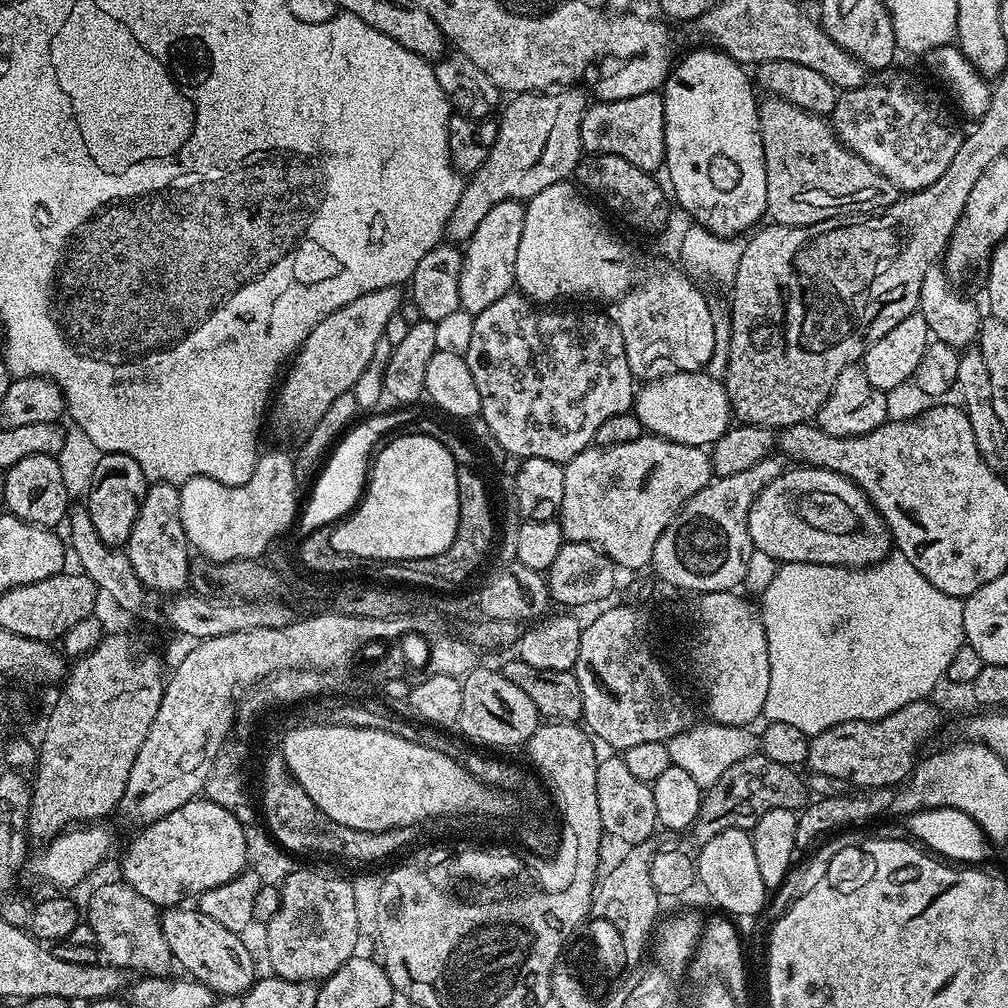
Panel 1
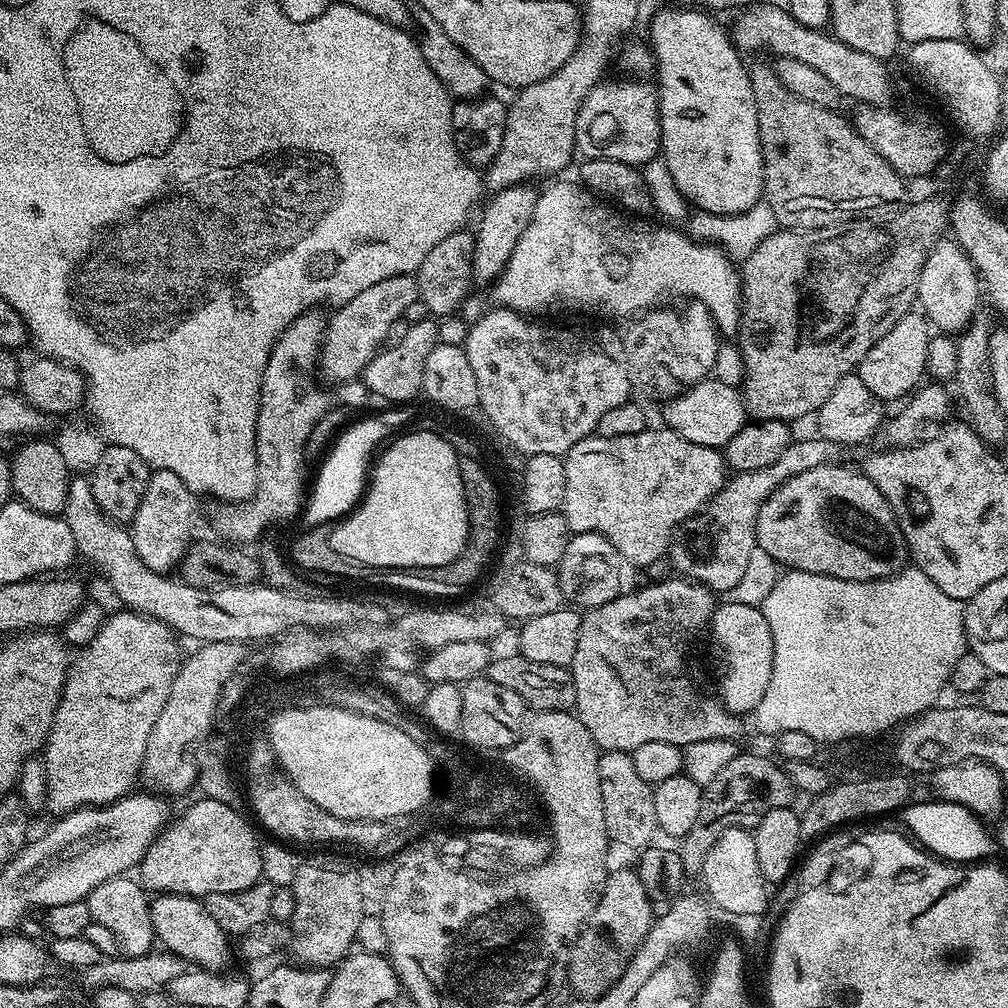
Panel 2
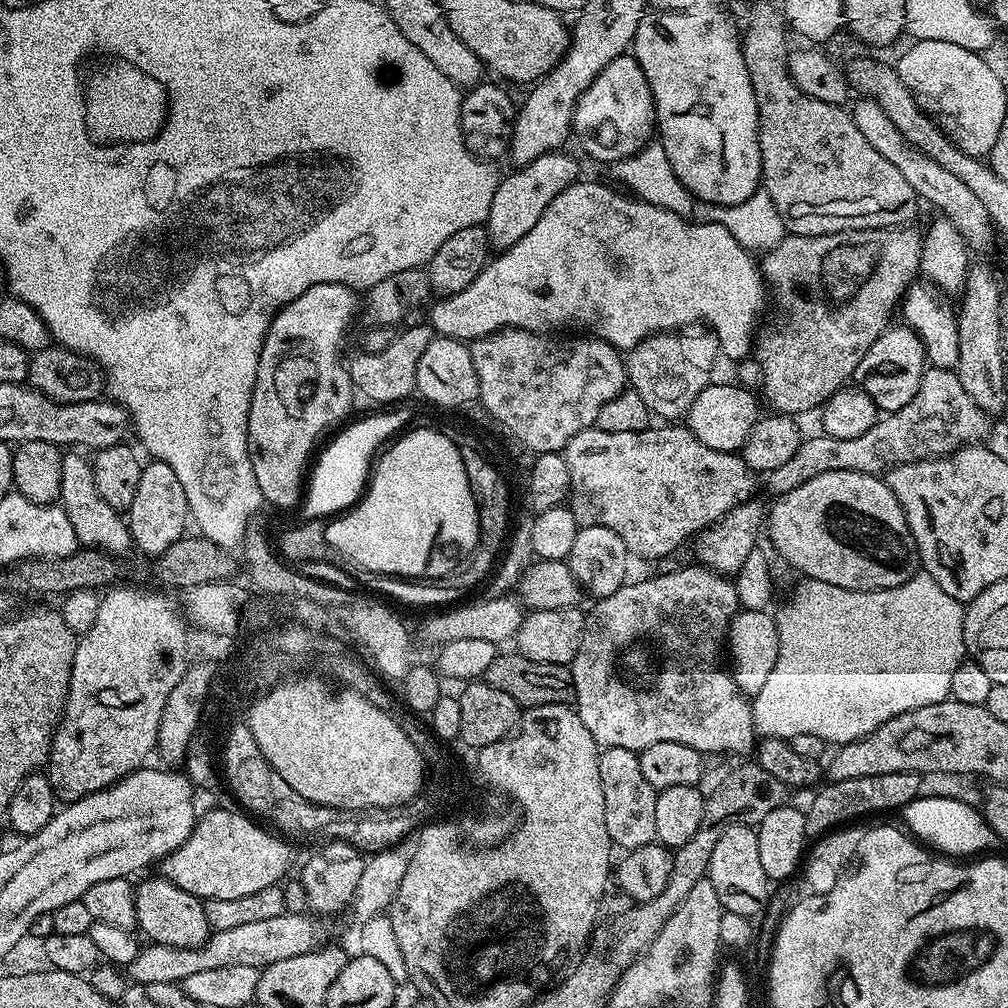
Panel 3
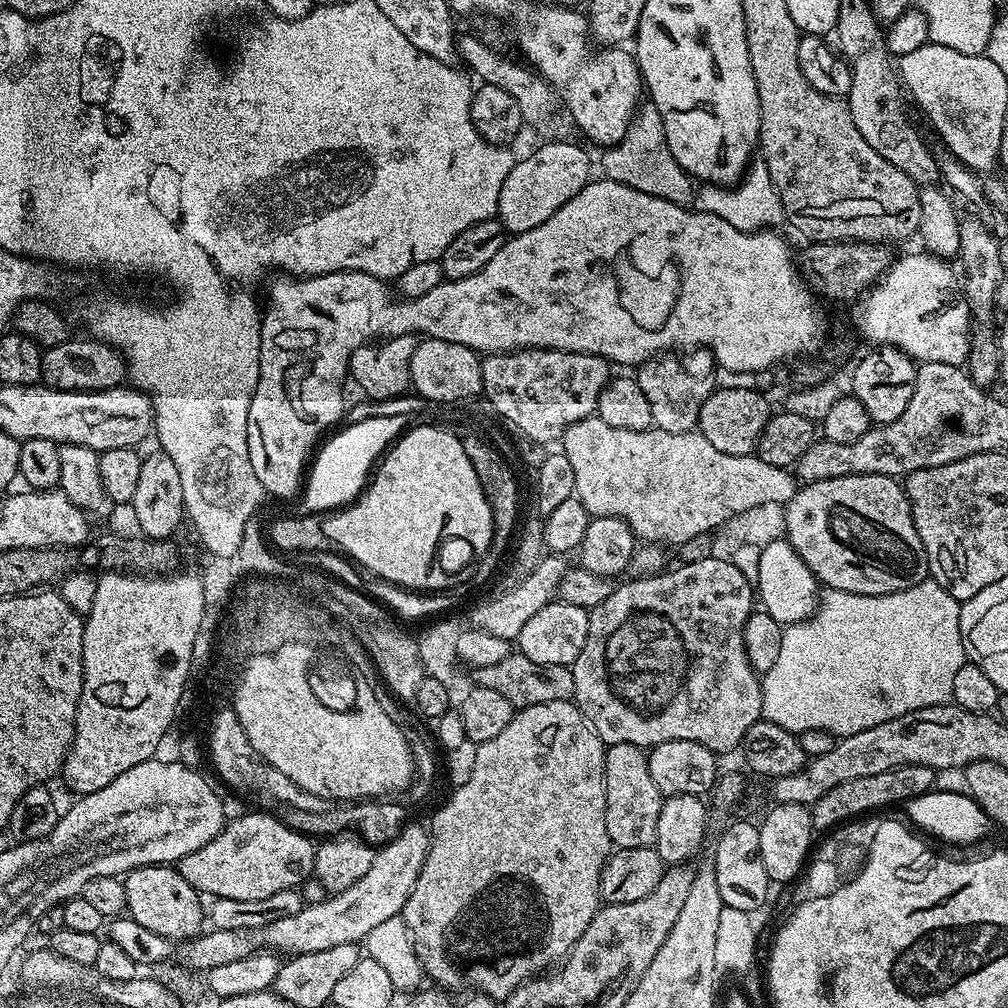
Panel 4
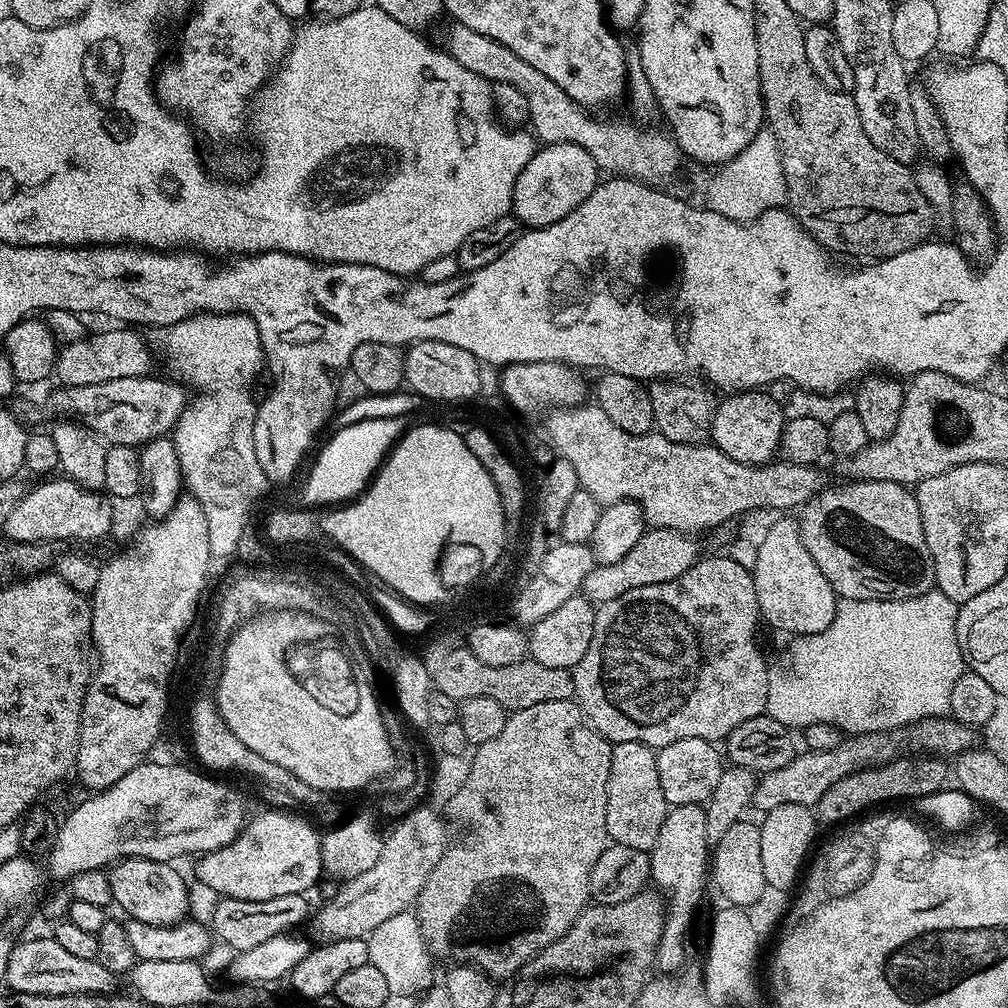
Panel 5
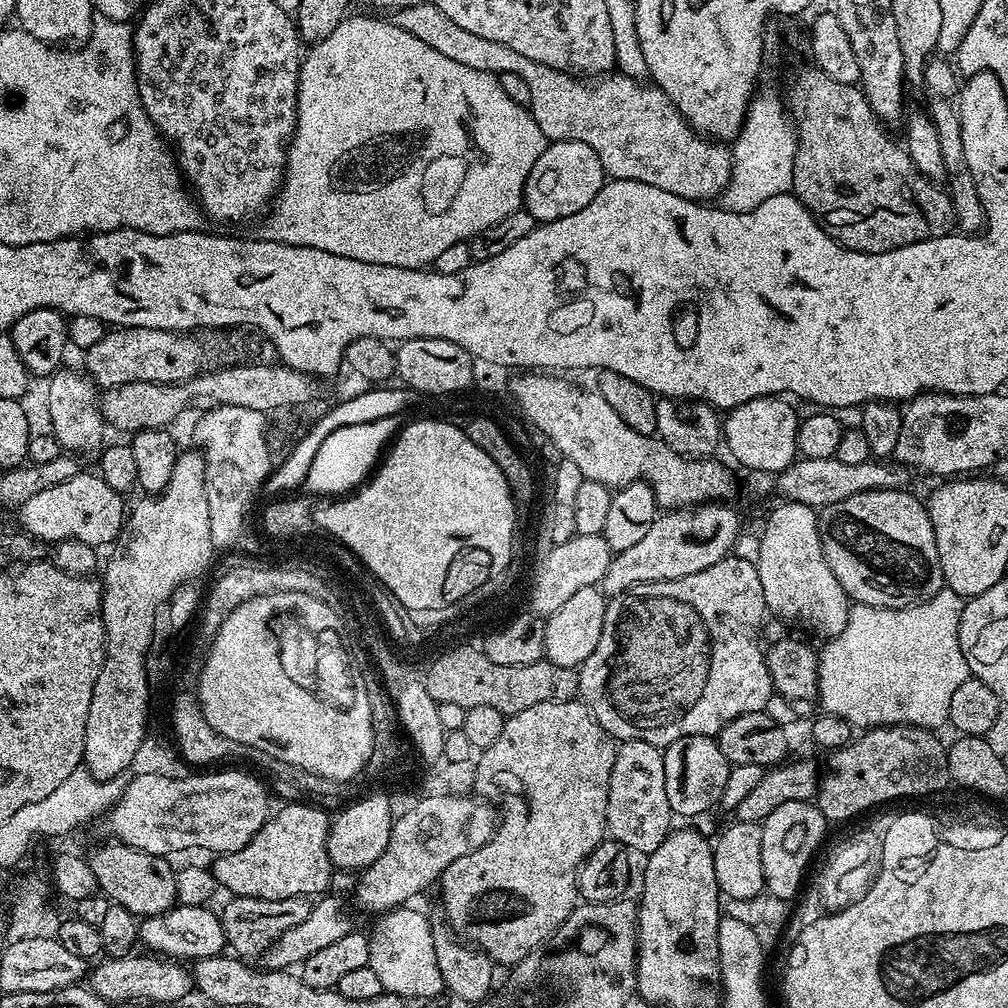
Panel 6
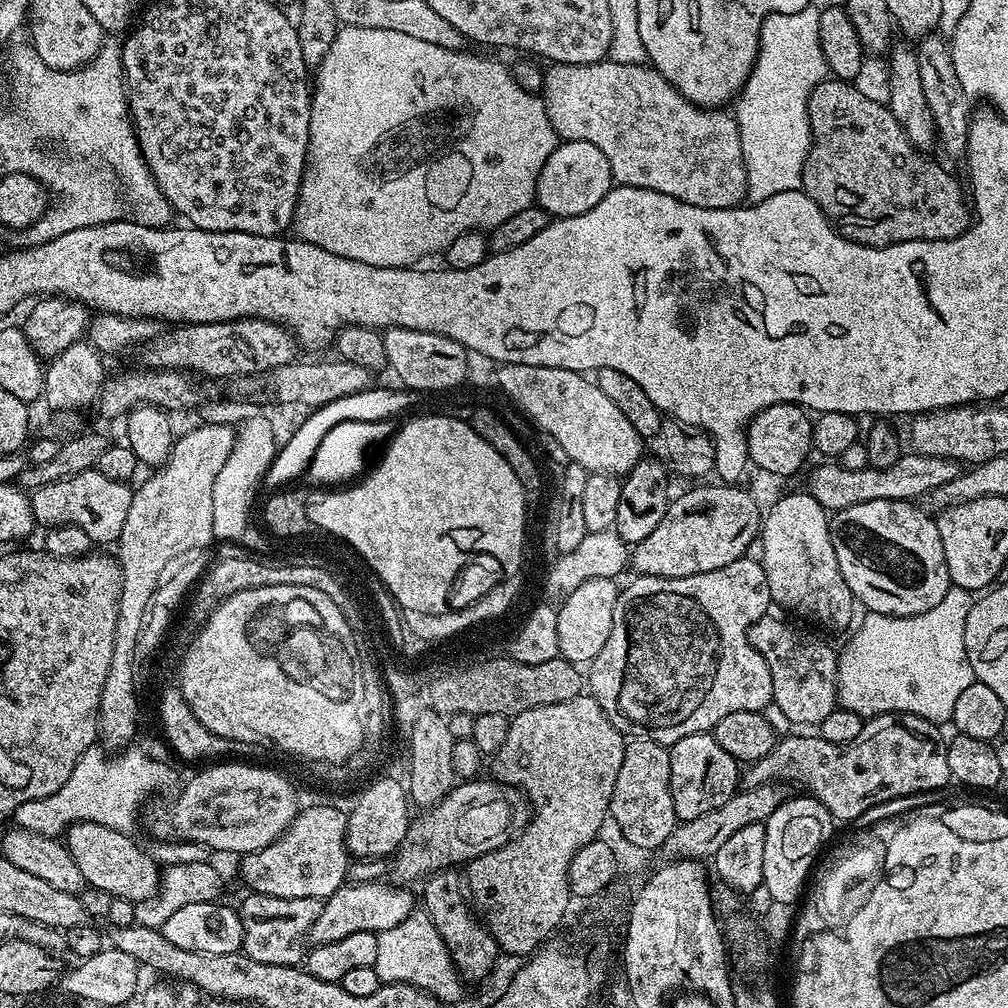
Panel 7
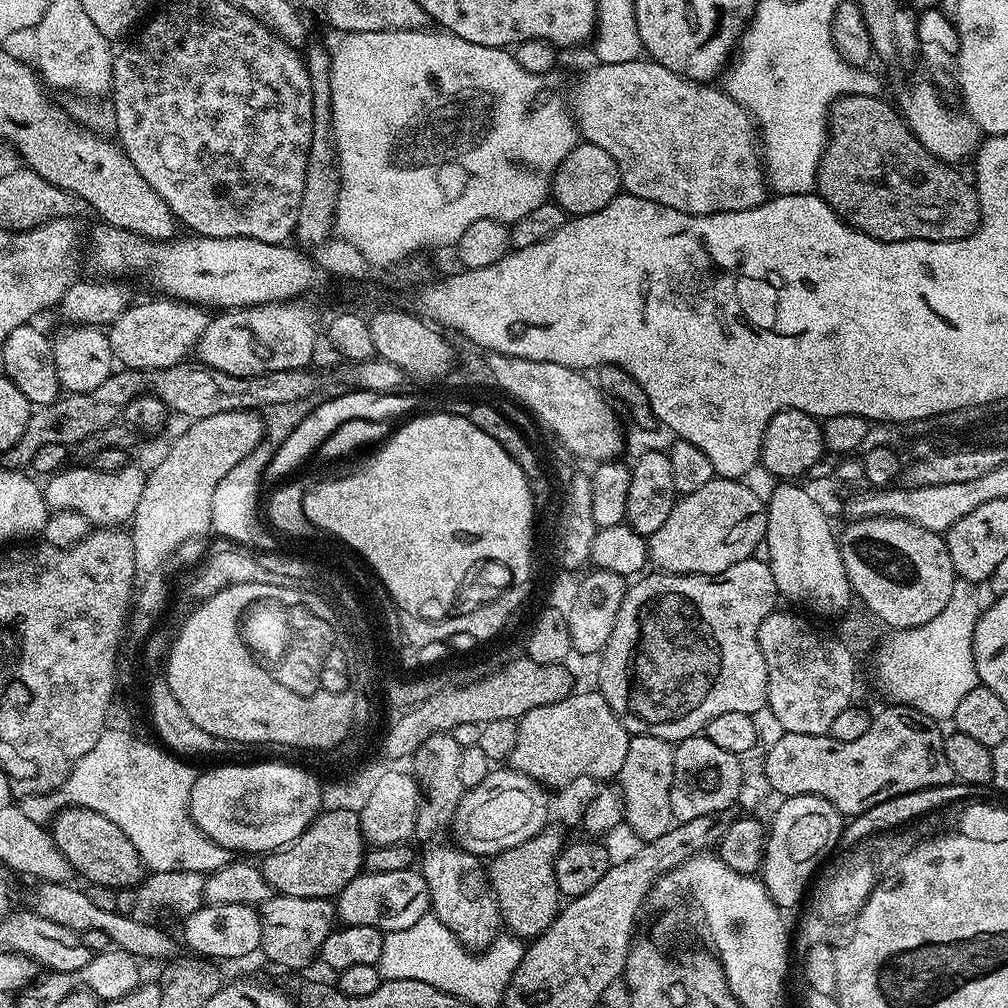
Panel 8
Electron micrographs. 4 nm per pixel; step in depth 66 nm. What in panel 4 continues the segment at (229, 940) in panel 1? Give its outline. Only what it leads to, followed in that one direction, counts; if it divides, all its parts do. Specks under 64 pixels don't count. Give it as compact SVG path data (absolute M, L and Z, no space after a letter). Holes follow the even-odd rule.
M151 864L135 868L123 877L126 890L126 912L134 922L162 934L162 938L173 942L192 939L205 927L206 908L200 905L201 893L196 891L175 867L167 864Z

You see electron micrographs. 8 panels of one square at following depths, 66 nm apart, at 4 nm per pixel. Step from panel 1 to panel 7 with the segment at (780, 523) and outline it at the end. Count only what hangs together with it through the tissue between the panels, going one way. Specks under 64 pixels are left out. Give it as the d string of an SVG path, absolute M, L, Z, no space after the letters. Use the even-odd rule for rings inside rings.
M875 500L874 502L862 502L858 506L846 506L846 510L831 513L828 521L830 542L833 544L834 555L838 560L838 569L842 572L842 578L846 580L846 585L850 588L856 602L865 604L868 612L877 612L887 616L913 616L922 614L926 610L931 610L946 598L950 581L946 570L946 550L942 550L942 534L938 534L938 526L935 519L920 509L919 503L910 500Z

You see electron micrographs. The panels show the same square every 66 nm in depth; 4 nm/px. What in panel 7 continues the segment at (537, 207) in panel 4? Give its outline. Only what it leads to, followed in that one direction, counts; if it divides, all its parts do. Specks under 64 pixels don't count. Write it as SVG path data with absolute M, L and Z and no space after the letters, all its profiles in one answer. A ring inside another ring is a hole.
M565 140L557 143L550 158L546 158L546 166L542 166L538 174L535 203L552 218L586 214L586 210L598 206L598 202L606 198L613 186L610 162L606 162L606 154L602 154L598 146L590 142Z

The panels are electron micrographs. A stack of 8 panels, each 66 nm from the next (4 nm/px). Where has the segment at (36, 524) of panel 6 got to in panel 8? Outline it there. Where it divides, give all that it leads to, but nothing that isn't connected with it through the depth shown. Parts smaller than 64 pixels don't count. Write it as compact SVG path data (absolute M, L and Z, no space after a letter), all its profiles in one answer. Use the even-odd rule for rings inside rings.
M129 462L113 472L103 472L95 466L72 467L65 467L47 477L42 489L49 509L78 510L78 514L82 514L82 518L86 518L89 525L96 528L114 528L127 525L131 521L138 501L142 499L145 469L140 469L135 462Z

